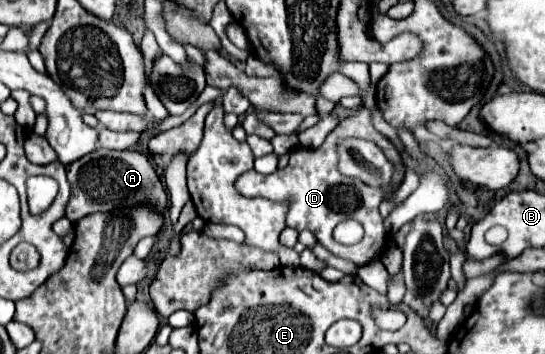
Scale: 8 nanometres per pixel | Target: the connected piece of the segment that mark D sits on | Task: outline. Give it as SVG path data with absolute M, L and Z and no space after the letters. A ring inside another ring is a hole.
M323 143L315 151L295 151L289 157L287 167L277 169L271 175L261 175L257 171L247 171L237 179L237 189L249 197L267 197L267 199L291 199L291 207L287 213L287 227L297 231L309 229L317 241L327 247L331 253L351 259L357 265L367 265L369 259L379 255L385 249L387 231L383 229L383 219L379 215L381 191L373 187L365 187L361 181L343 177L337 171L337 153L333 143ZM343 219L357 219L365 227L365 237L357 245L341 245L333 239L333 229Z

